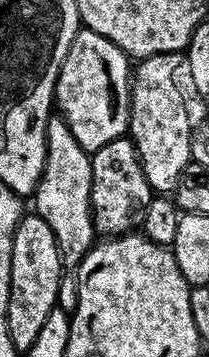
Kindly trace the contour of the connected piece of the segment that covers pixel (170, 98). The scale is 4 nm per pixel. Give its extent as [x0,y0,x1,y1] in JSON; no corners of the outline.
[129,53,192,194]

